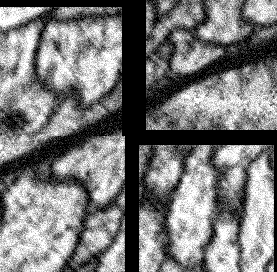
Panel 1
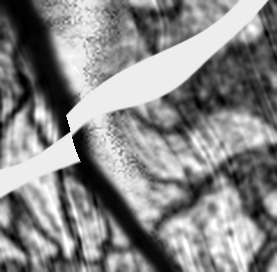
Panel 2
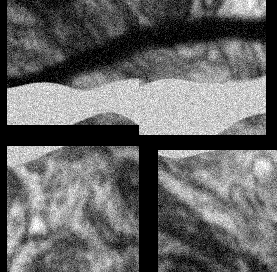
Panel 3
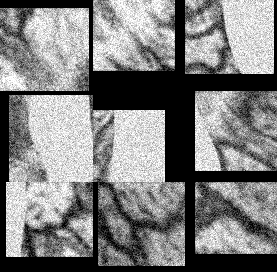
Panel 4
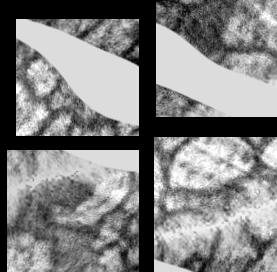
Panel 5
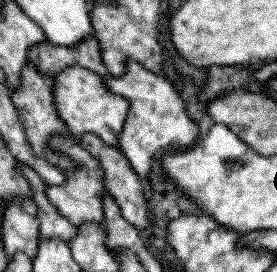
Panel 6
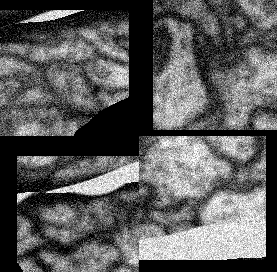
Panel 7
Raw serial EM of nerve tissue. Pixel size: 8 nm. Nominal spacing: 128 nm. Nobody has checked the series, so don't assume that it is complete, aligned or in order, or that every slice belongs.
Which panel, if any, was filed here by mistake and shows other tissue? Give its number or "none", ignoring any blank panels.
3

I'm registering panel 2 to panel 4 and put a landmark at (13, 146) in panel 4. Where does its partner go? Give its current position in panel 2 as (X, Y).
(172, 165)

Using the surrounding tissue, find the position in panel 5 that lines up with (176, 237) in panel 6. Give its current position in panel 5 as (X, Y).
(72, 253)

